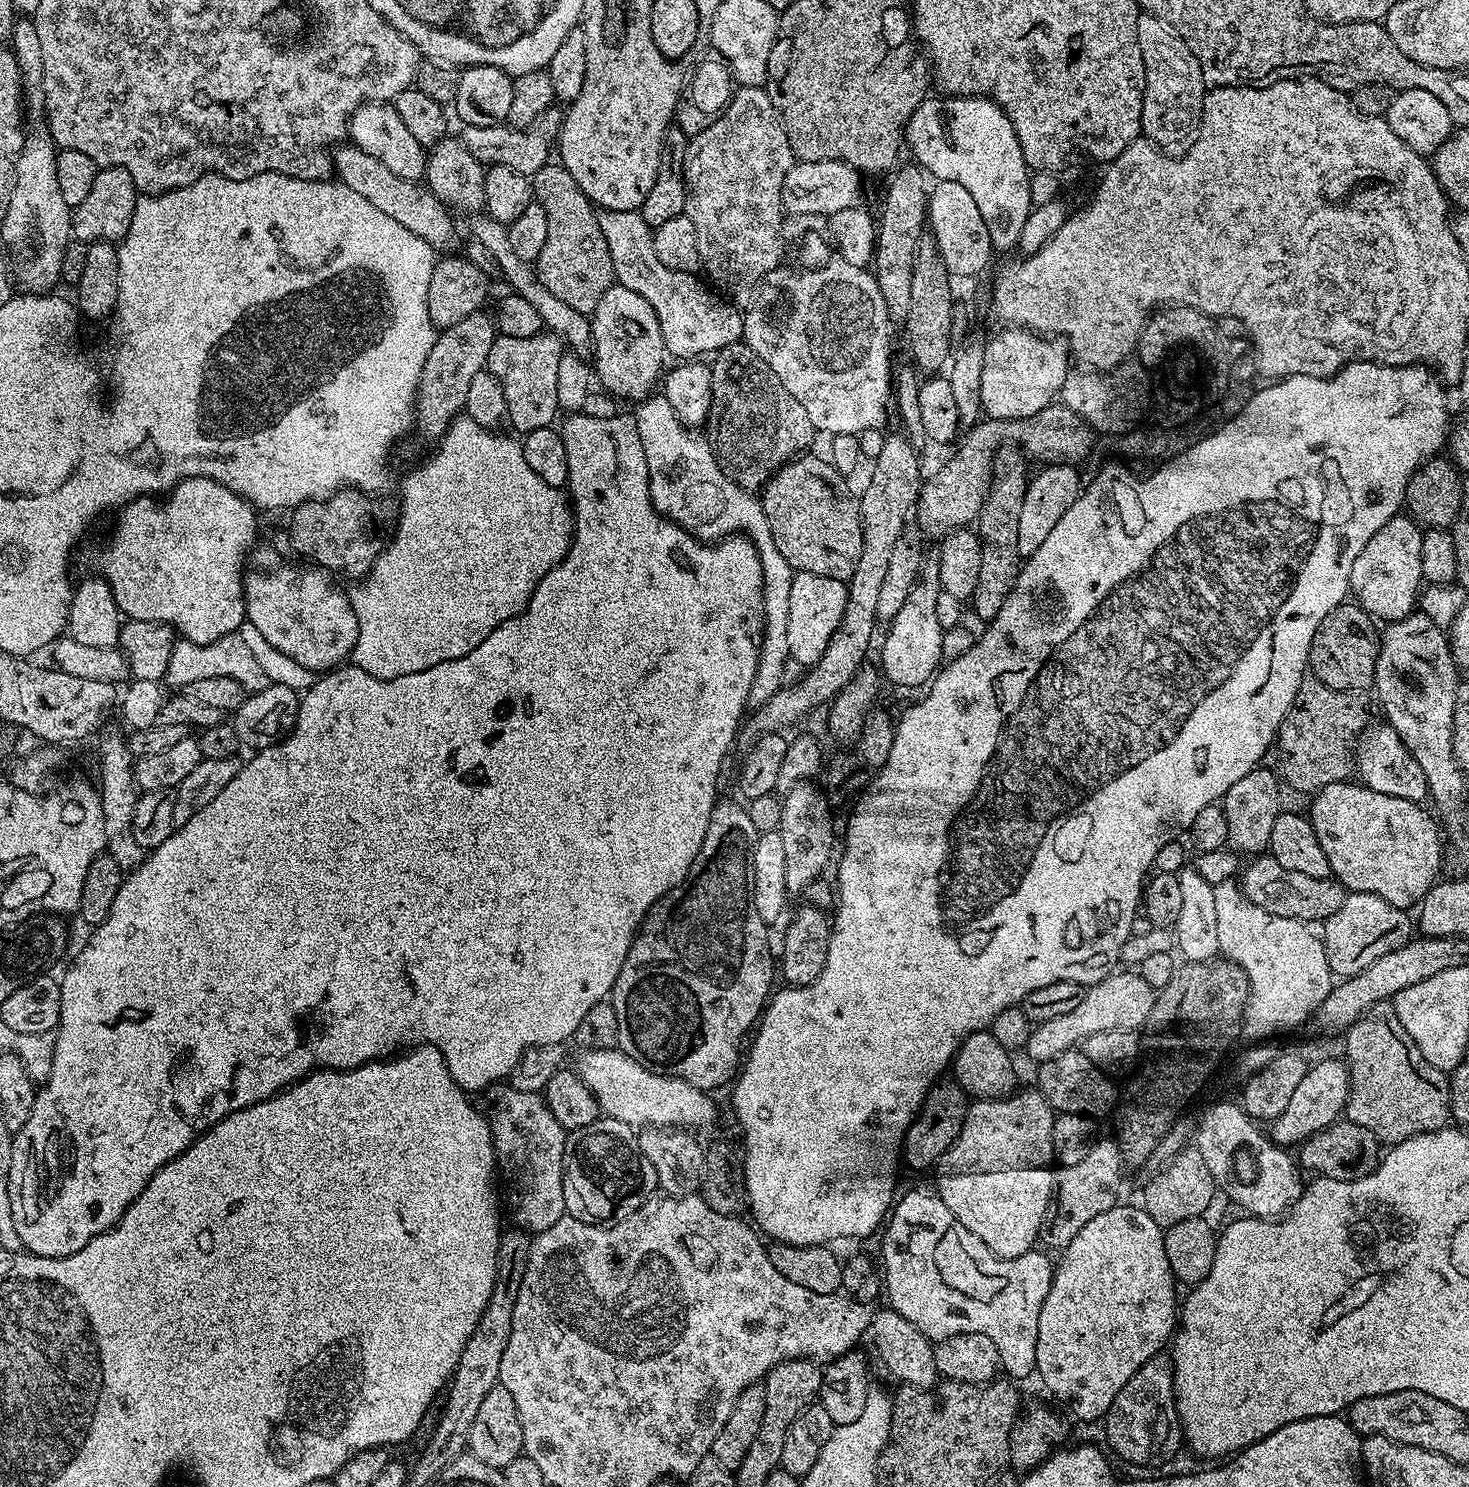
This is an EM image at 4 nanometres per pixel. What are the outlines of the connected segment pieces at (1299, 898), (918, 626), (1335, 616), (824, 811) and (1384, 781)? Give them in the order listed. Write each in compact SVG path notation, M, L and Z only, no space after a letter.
M1260 854L1243 869L1238 883L1247 900L1262 910L1282 918L1294 918L1305 922L1323 922L1334 910L1339 910L1346 902L1348 889L1336 878L1310 878L1307 874L1294 874L1286 866L1278 866L1271 854Z
M933 571L921 575L924 577L923 583L910 590L910 598L906 598L902 610L898 610L891 624L887 625L884 649L880 652L879 667L883 679L900 688L923 689L935 677L942 664L942 638L946 628L940 625L940 612L936 609L942 597L940 573Z
M1345 602L1330 610L1330 614L1318 622L1318 630L1312 639L1308 655L1311 675L1339 692L1356 694L1359 688L1371 689L1376 679L1376 659L1380 653L1378 628L1375 626L1373 617L1355 602Z
M815 783L793 785L783 793L778 831L786 849L786 886L789 893L803 893L804 888L825 875L824 867L832 856L832 812L827 795Z
M1387 722L1379 723L1365 727L1354 745L1354 768L1358 773L1359 783L1378 794L1390 794L1417 802L1424 802L1424 799L1427 801L1430 793L1422 766L1418 766L1392 725Z

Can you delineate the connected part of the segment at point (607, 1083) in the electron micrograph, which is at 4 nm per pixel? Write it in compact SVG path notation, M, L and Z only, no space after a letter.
M589 1048L579 1053L574 1071L585 1086L592 1091L596 1105L600 1107L605 1117L617 1120L623 1124L631 1124L633 1129L640 1130L643 1124L653 1124L656 1130L697 1130L703 1124L708 1124L716 1116L716 1108L707 1091L696 1088L690 1082L678 1079L677 1076L662 1076L643 1068L634 1058L616 1048Z

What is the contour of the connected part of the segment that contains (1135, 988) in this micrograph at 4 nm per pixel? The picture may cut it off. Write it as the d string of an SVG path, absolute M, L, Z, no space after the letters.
M1120 972L1110 974L1106 979L1099 980L1085 991L1082 1002L1074 1006L1070 1014L1058 1014L1058 1018L1039 1021L1029 1035L1026 1055L1043 1062L1052 1060L1058 1054L1075 1049L1090 1034L1098 1034L1106 1030L1126 1030L1136 1032L1147 1020L1157 993L1152 993L1148 980L1136 972Z

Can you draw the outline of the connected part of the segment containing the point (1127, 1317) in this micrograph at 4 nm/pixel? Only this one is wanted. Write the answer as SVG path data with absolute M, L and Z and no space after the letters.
M1124 1202L1117 1203L1115 1208L1106 1210L1102 1214L1090 1218L1078 1234L1068 1244L1063 1245L1060 1256L1060 1264L1055 1265L1052 1273L1052 1285L1050 1294L1046 1294L1046 1302L1042 1302L1042 1310L1038 1314L1038 1326L1034 1330L1036 1338L1036 1355L1034 1357L1034 1368L1040 1371L1040 1380L1046 1387L1052 1391L1052 1396L1060 1404L1065 1404L1074 1415L1080 1420L1099 1421L1108 1410L1110 1404L1117 1397L1118 1392L1122 1390L1130 1378L1136 1375L1136 1371L1144 1365L1150 1358L1161 1355L1165 1351L1166 1345L1171 1341L1178 1327L1178 1296L1176 1300L1176 1288L1178 1281L1170 1270L1170 1258L1166 1258L1166 1246L1164 1245L1165 1229L1150 1218L1150 1214L1144 1211L1143 1207L1136 1206L1131 1208Z

